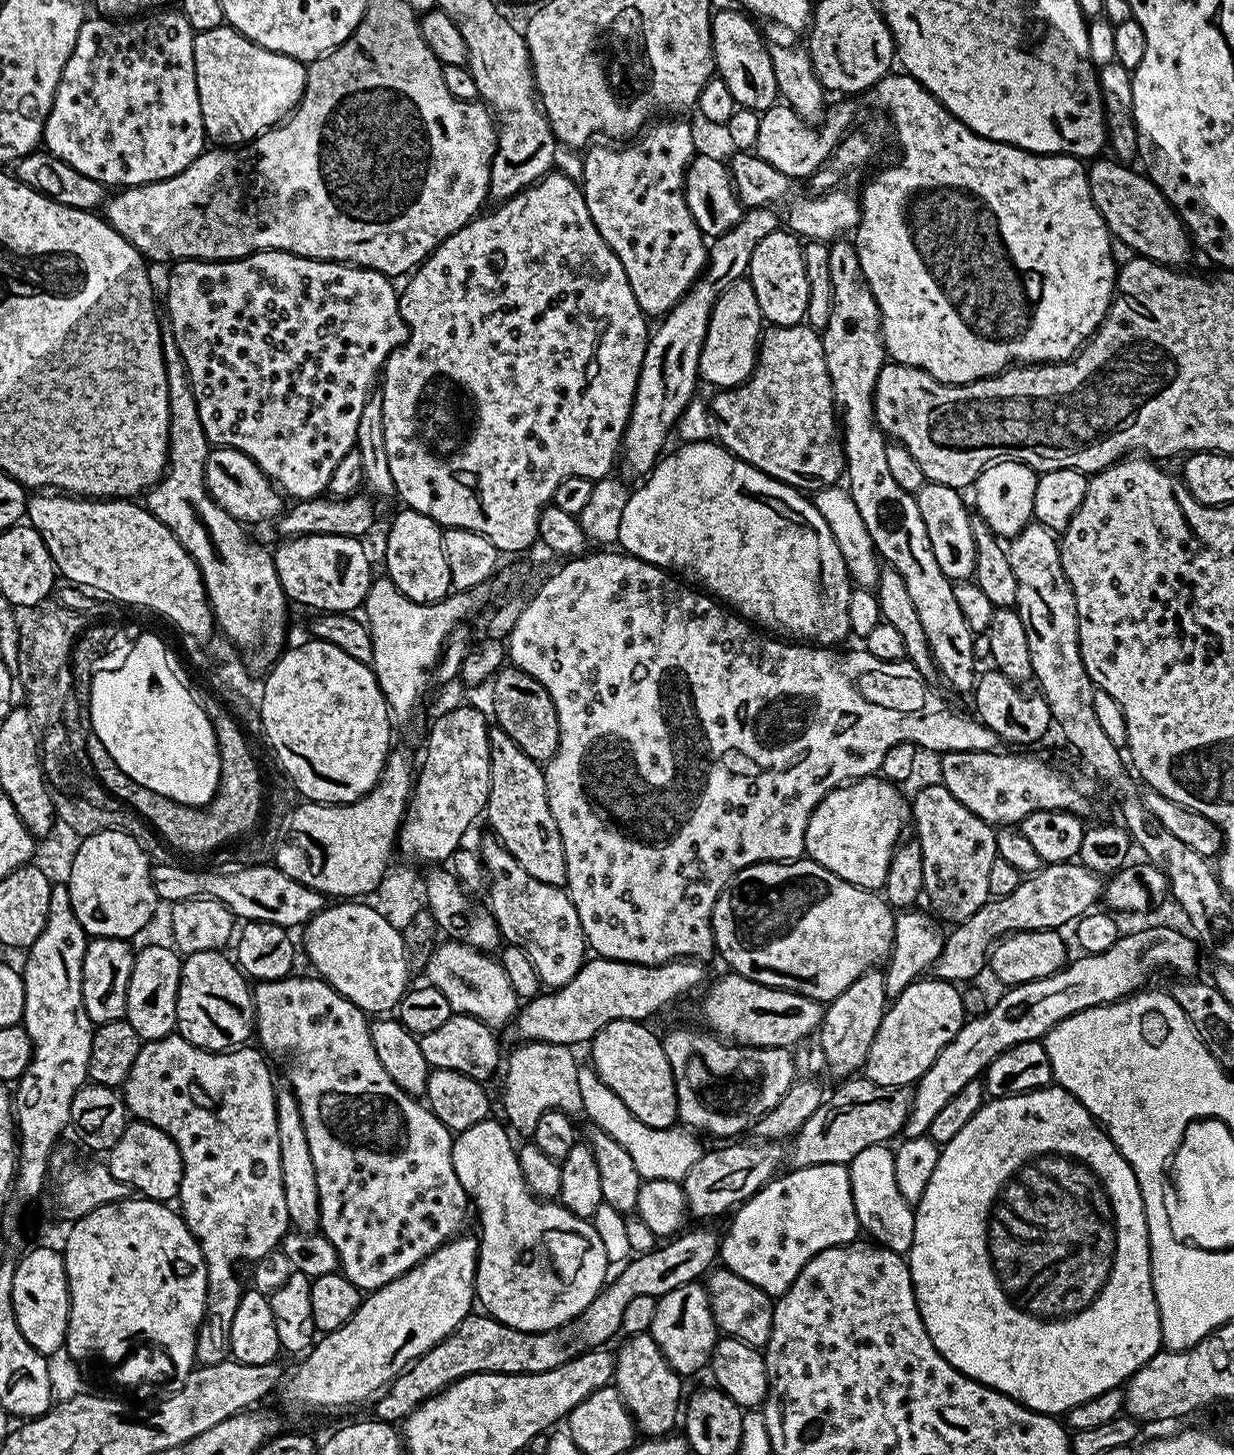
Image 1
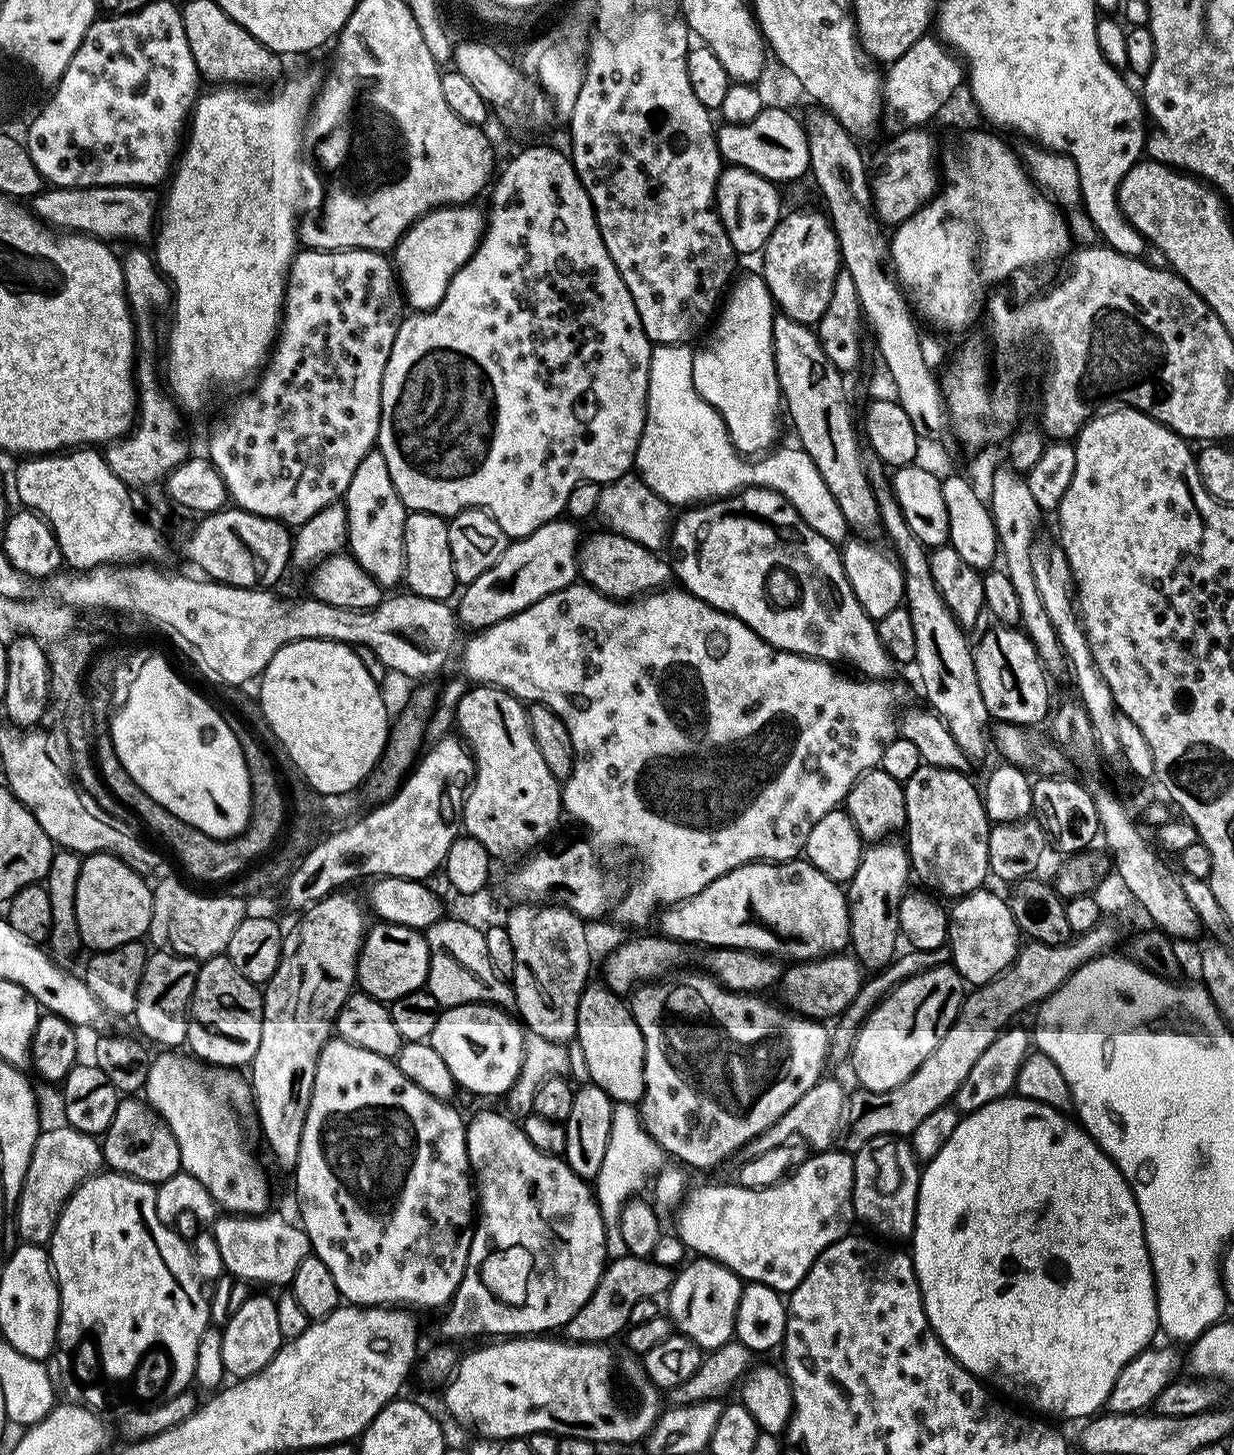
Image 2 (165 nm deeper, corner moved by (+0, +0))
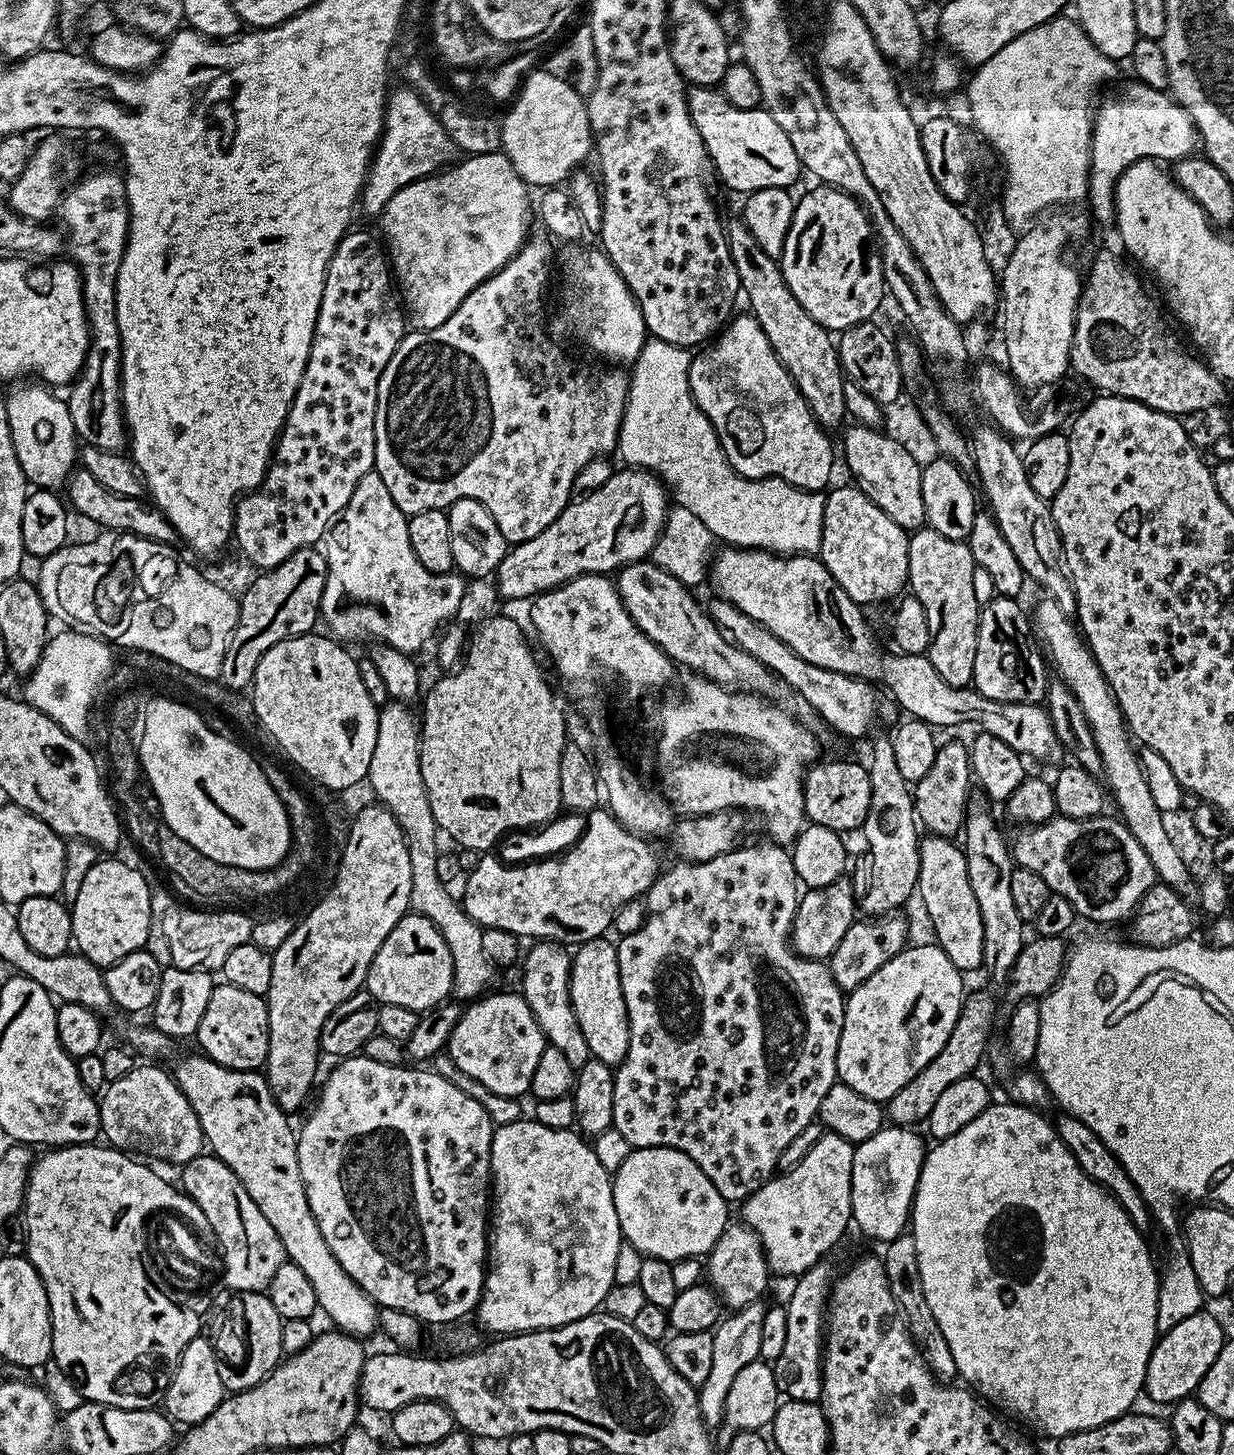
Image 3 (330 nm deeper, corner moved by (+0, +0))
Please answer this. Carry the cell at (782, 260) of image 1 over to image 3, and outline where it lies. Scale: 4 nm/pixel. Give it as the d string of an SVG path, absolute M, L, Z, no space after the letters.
M816 186L813 192L796 200L794 218L786 234L786 246L778 263L786 278L786 286L790 286L790 294L794 294L794 298L802 302L806 314L827 328L829 333L839 334L863 320L872 320L880 303L886 300L884 266L880 263L878 240L871 219L853 196L839 188Z

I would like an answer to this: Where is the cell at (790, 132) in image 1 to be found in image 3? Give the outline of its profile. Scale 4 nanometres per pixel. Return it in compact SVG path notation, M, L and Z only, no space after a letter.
M692 86L687 93L690 118L698 134L702 134L702 142L715 175L717 172L724 179L726 187L733 188L739 194L757 192L763 188L791 189L792 183L802 176L800 159L798 154L794 154L794 146L790 146L790 138L786 138L786 130L782 130L782 126L778 126L778 122L774 122L774 118L763 107L736 108L719 91L708 86Z

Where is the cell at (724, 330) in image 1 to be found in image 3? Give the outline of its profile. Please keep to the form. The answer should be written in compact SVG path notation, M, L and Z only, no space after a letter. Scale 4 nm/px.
M751 314L738 316L711 343L701 347L692 356L692 365L688 371L692 397L696 399L696 405L702 414L706 414L714 426L722 450L739 476L744 476L747 480L775 478L785 480L796 488L804 488L807 492L824 492L829 487L828 479L832 476L832 444L828 441L829 433L812 416L810 406L774 354L770 338L766 338L756 317Z

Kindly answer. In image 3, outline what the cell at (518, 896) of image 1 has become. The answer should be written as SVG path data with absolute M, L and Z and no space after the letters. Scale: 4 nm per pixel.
M536 942L533 948L523 953L524 973L520 976L519 991L530 1006L545 1041L551 1047L562 1050L562 1055L579 1071L591 1059L586 1038L578 1026L577 1016L572 1009L570 982L572 981L572 956L563 944Z

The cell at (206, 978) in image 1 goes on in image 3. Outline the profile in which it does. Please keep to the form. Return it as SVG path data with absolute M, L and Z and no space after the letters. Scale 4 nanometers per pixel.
M220 982L213 987L210 1003L206 1006L206 1014L202 1014L202 1022L194 1037L200 1043L199 1051L214 1062L227 1068L254 1072L265 1067L268 1058L268 1001L258 994L250 994L250 990L238 990L238 986Z

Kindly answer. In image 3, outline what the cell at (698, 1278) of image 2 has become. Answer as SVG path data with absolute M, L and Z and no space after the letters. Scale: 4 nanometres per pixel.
M743 1222L729 1223L706 1256L706 1280L712 1291L719 1297L720 1304L725 1309L737 1310L761 1301L764 1298L764 1291L768 1288L768 1276L770 1277L768 1259L764 1257L764 1243L760 1240L759 1234Z

